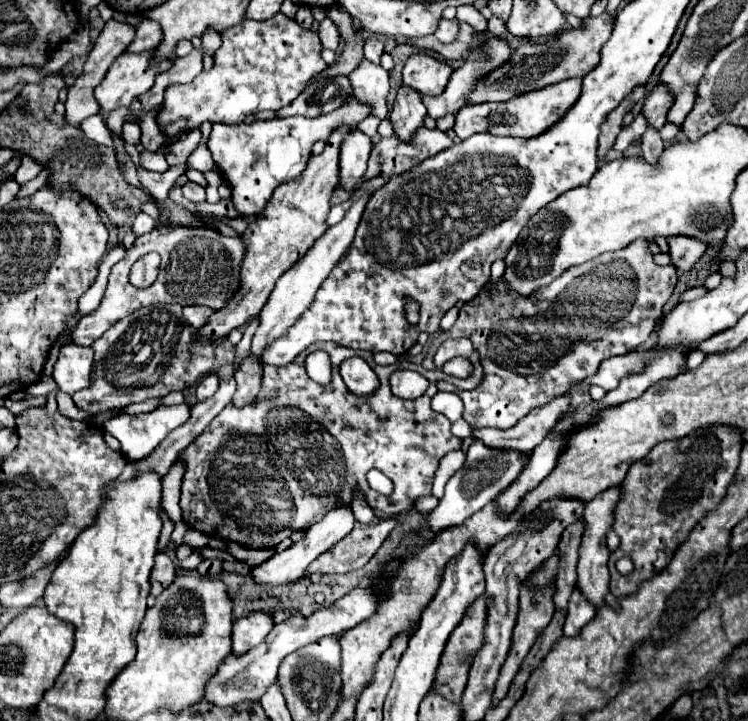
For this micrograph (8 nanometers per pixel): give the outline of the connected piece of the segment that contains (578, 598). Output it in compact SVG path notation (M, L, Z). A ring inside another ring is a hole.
M579 588L573 590L567 606L567 622L563 626L565 636L575 636L591 618L595 616L595 606L581 594Z

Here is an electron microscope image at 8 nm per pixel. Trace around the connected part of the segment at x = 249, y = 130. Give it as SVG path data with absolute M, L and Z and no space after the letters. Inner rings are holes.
M349 98L341 108L331 114L321 114L317 118L273 118L273 120L255 120L251 124L213 124L213 132L209 136L209 150L217 168L223 172L223 178L231 184L231 198L235 208L243 216L255 216L265 208L265 202L273 196L273 190L281 182L289 182L297 178L311 156L311 146L315 142L325 142L333 130L341 126L355 128L361 120L369 116L373 110L371 104Z

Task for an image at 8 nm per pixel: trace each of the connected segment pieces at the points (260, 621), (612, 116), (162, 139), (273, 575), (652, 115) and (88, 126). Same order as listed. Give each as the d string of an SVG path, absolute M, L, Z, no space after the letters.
M265 610L251 612L233 624L233 654L245 654L249 646L259 646L273 628L273 616Z
M629 94L613 112L607 114L605 122L601 124L601 134L599 134L599 158L605 158L605 154L613 148L613 142L621 130L623 116L633 108L633 96Z
M135 98L135 102L131 102L129 110L135 112L135 114L139 114L141 144L143 144L145 150L156 152L159 148L169 146L189 134L189 130L181 130L181 132L177 132L175 136L167 136L167 134L159 128L159 124L157 124L157 112L159 112L159 108L151 110L151 112L145 112L145 110L141 108L141 102L139 102L137 98Z
M349 506L333 508L333 510L329 510L329 512L323 516L321 522L309 526L309 530L305 530L305 536L303 536L299 542L295 542L293 546L289 546L289 548L283 550L283 552L277 552L269 562L257 566L257 568L253 570L253 578L255 578L259 584L267 586L267 588L295 582L295 580L299 580L299 578L305 574L307 566L309 566L315 558L319 558L321 554L325 554L327 550L331 550L331 548L333 548L339 540L343 540L353 528L355 528L353 510L351 510Z
M663 82L655 84L651 94L647 96L647 102L643 104L643 114L647 116L649 126L659 130L667 122L667 114L671 110L673 102L675 102L673 90L669 86L665 86Z
M101 114L85 118L85 120L83 120L83 132L85 132L91 140L97 140L99 144L105 144L105 146L113 148L113 138L111 138L111 134L109 134L109 130L107 130L107 124L105 124L105 120L101 118Z

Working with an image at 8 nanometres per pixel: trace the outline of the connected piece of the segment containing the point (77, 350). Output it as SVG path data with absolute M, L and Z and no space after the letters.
M65 344L59 350L53 380L63 392L75 394L91 384L91 364L93 364L93 348Z

